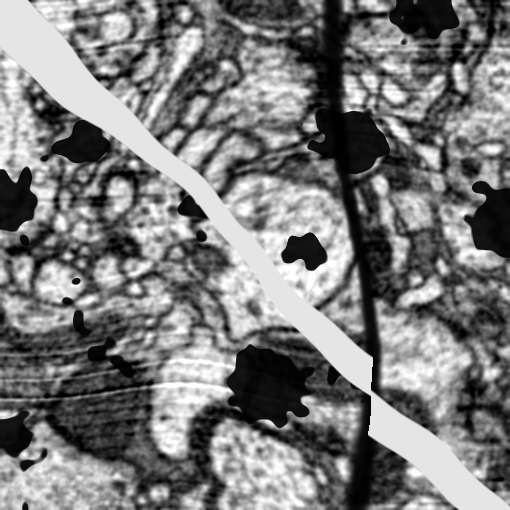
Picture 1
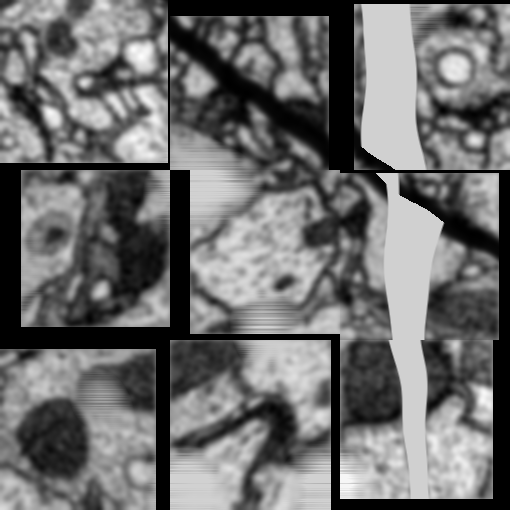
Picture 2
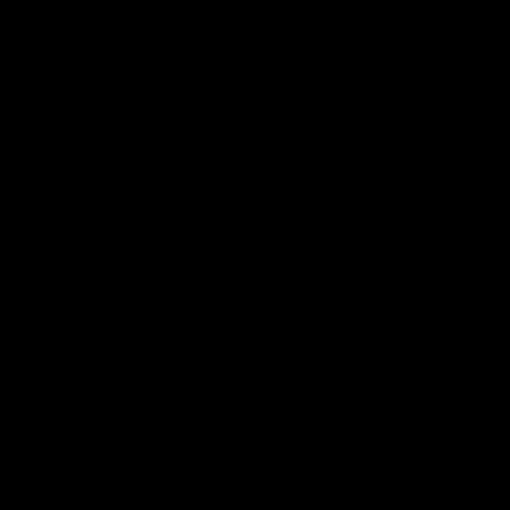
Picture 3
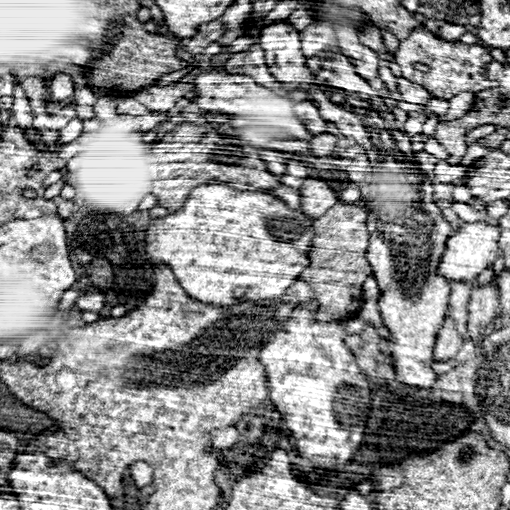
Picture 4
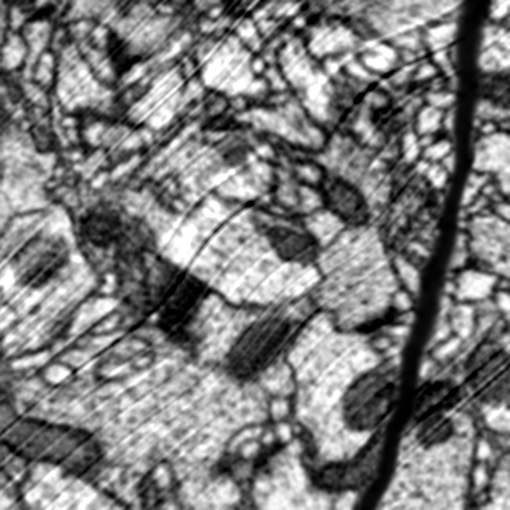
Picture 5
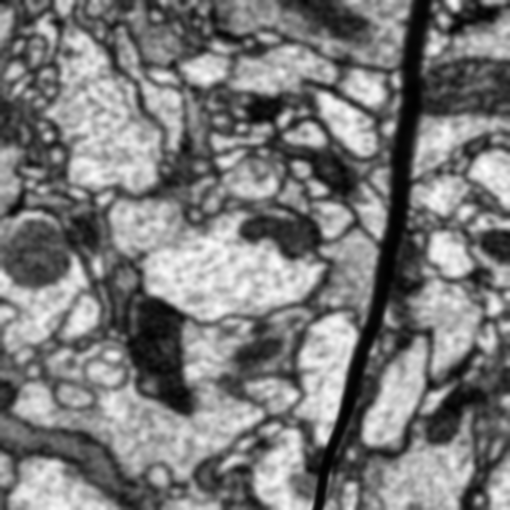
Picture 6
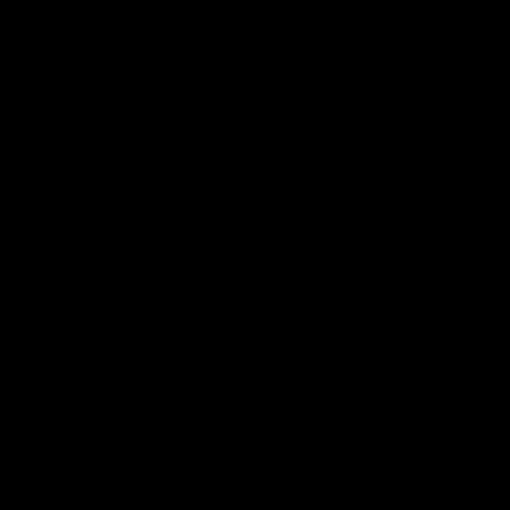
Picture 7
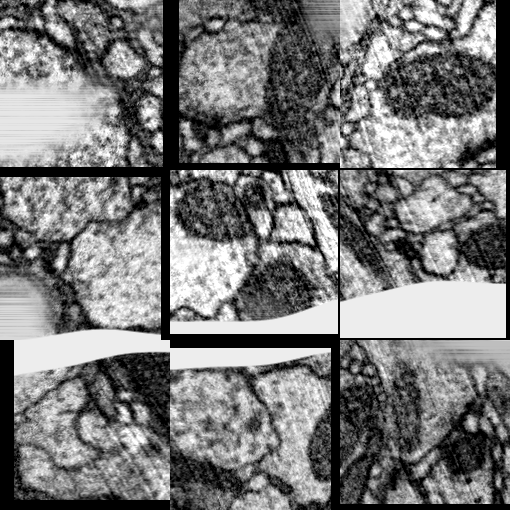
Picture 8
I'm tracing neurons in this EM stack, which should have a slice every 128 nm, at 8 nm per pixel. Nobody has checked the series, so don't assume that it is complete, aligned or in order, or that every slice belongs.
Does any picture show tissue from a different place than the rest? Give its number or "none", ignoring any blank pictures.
none

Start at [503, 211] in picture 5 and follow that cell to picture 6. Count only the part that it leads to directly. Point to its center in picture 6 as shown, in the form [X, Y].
[465, 214]

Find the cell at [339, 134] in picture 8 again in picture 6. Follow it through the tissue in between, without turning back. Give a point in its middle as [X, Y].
[354, 128]

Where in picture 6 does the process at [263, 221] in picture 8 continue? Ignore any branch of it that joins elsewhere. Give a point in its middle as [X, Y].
[293, 197]

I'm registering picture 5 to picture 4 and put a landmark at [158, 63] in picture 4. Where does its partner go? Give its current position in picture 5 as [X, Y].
[162, 37]

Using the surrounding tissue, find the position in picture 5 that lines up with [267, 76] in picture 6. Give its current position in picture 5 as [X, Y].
[263, 50]

